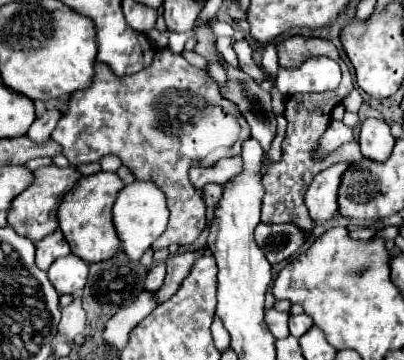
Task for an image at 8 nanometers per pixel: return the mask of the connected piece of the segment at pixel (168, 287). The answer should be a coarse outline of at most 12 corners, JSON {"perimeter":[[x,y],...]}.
{"perimeter":[[199,252],[167,260],[163,286],[153,292],[157,304],[169,300],[189,274]]}

